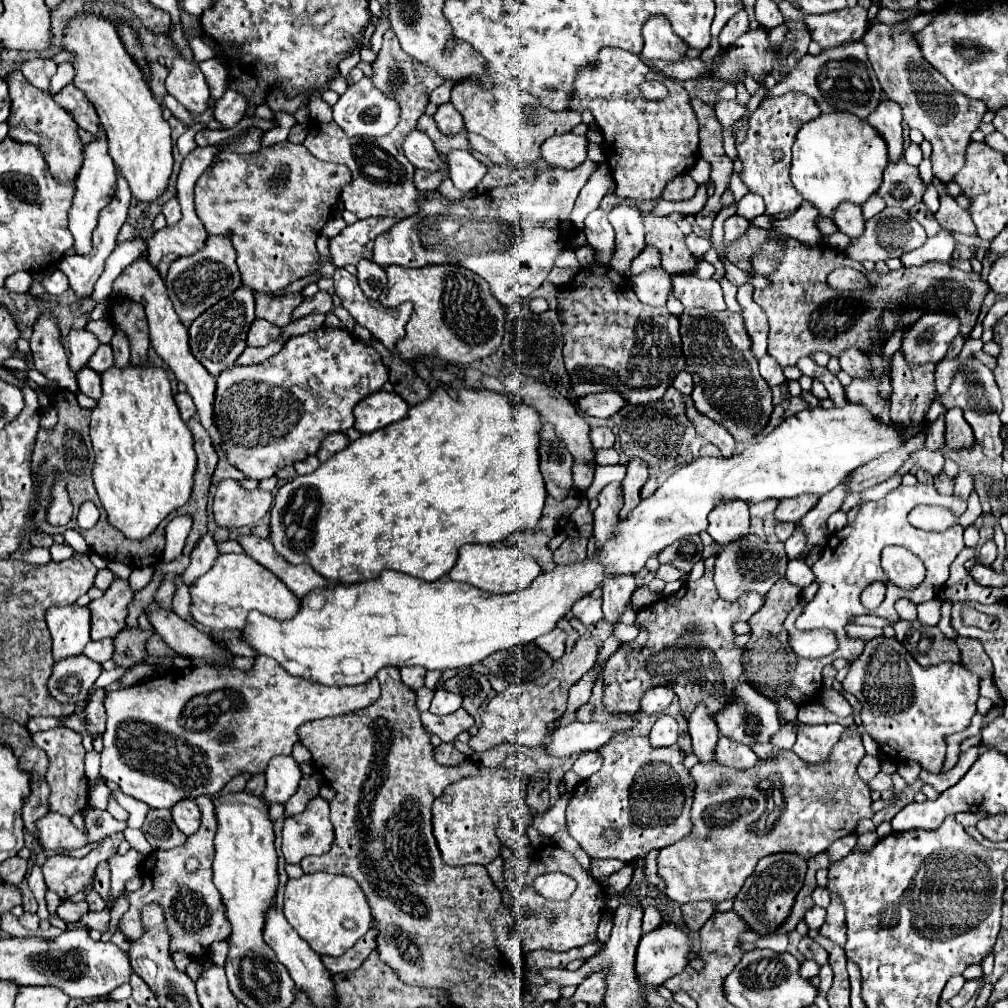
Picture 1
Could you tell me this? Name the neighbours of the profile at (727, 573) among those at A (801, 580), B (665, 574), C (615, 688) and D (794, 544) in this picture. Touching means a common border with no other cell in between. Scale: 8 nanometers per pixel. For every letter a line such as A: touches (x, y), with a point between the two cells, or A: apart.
A: touches (785, 569)
B: apart
C: touches (720, 595)
D: touches (785, 552)

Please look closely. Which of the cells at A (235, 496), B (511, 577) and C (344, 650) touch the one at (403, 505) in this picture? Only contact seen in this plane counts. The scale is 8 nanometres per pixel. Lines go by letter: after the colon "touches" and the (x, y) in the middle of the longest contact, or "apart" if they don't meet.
A: touches (272, 503)
B: touches (467, 544)
C: touches (389, 569)

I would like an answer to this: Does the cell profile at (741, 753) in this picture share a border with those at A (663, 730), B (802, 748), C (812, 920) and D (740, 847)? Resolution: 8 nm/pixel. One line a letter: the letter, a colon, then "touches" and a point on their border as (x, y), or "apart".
A: apart
B: apart
C: apart
D: touches (737, 768)

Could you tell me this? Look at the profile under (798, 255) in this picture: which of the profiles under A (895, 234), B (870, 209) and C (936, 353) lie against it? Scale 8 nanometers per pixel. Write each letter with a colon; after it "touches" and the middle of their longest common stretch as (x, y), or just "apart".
A: touches (851, 258)
B: apart
C: touches (946, 314)

